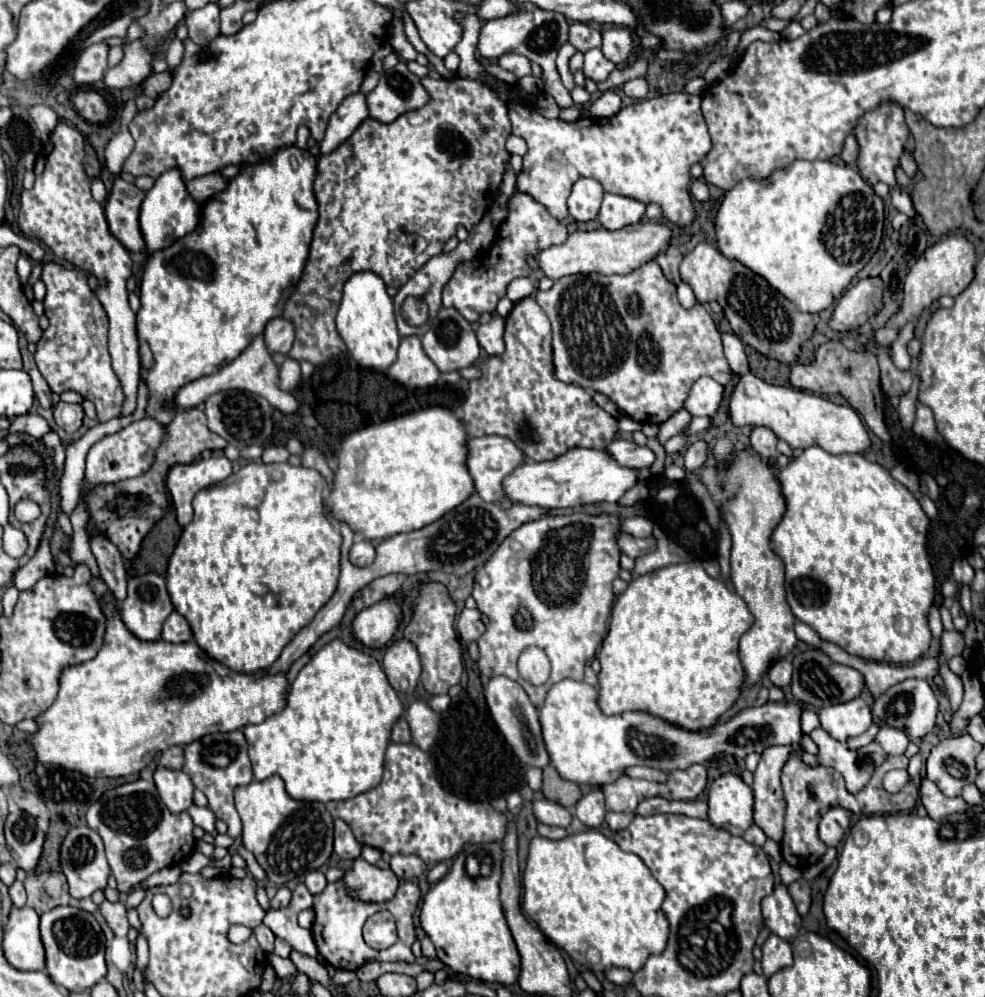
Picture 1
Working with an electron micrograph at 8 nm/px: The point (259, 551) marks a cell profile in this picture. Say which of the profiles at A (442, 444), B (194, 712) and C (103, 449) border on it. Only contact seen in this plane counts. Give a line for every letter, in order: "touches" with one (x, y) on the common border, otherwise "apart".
A: touches (326, 508)
B: touches (245, 672)
C: apart

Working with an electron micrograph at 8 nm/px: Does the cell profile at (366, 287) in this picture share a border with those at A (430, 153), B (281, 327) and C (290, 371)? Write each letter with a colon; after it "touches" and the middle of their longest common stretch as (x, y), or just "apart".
A: touches (341, 298)
B: apart
C: apart

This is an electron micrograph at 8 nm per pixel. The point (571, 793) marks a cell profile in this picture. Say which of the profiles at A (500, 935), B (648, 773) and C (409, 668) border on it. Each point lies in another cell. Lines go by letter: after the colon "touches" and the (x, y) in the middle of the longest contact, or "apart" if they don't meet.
A: apart
B: apart
C: apart

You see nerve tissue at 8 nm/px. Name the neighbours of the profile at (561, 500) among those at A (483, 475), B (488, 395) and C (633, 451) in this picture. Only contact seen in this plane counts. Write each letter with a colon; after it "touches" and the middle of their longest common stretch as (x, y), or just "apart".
A: touches (505, 478)
B: touches (565, 452)
C: touches (618, 461)

